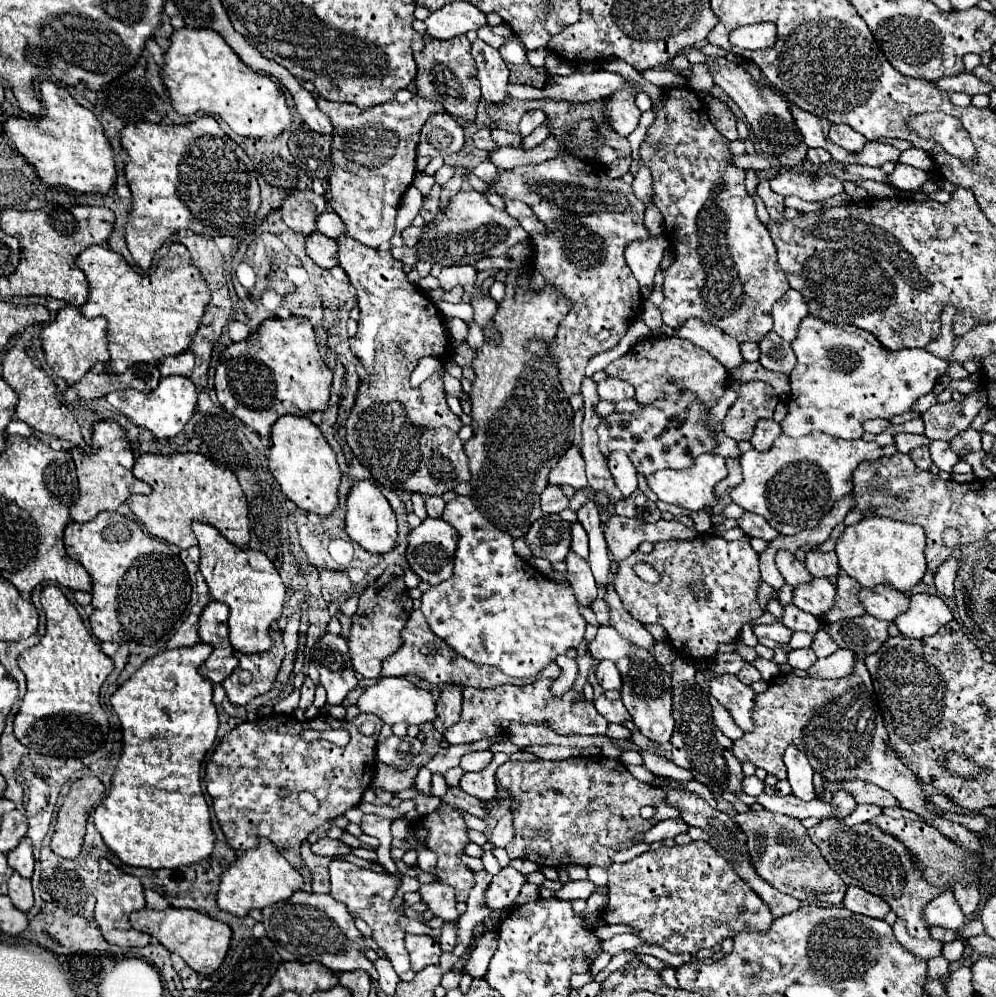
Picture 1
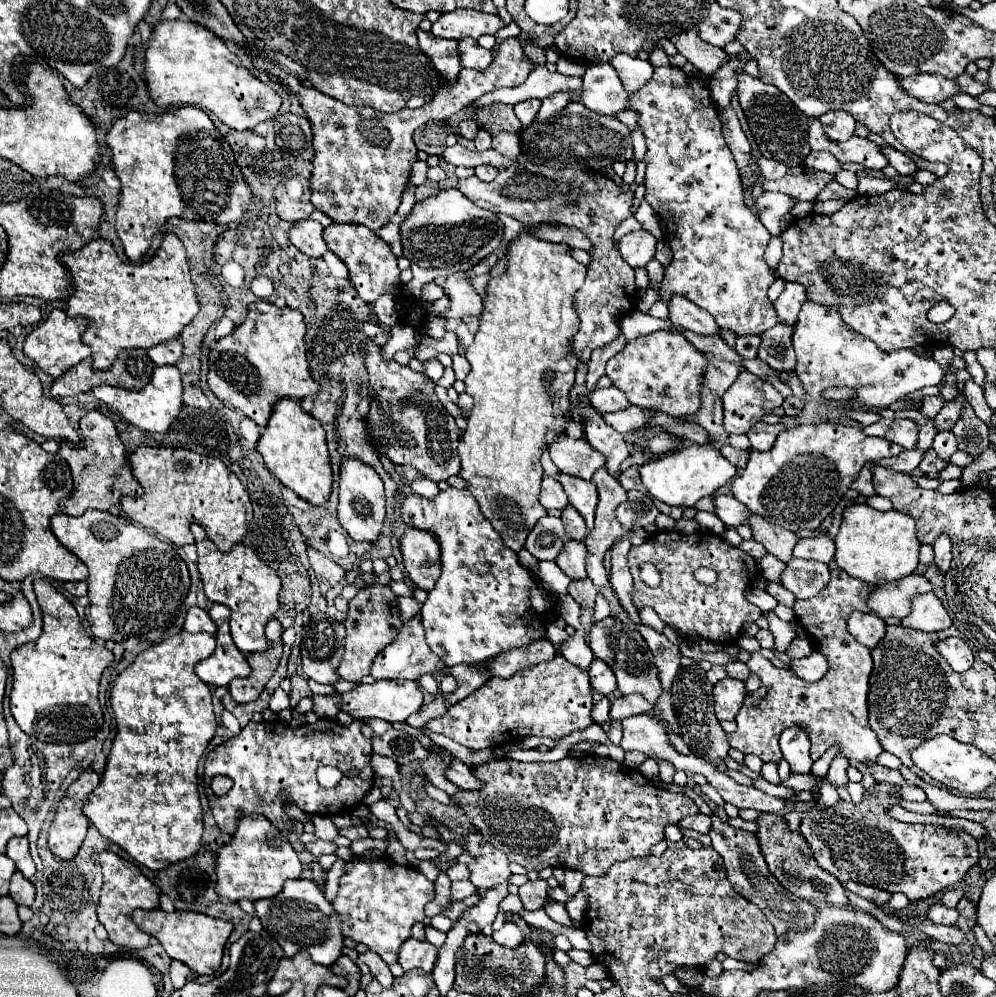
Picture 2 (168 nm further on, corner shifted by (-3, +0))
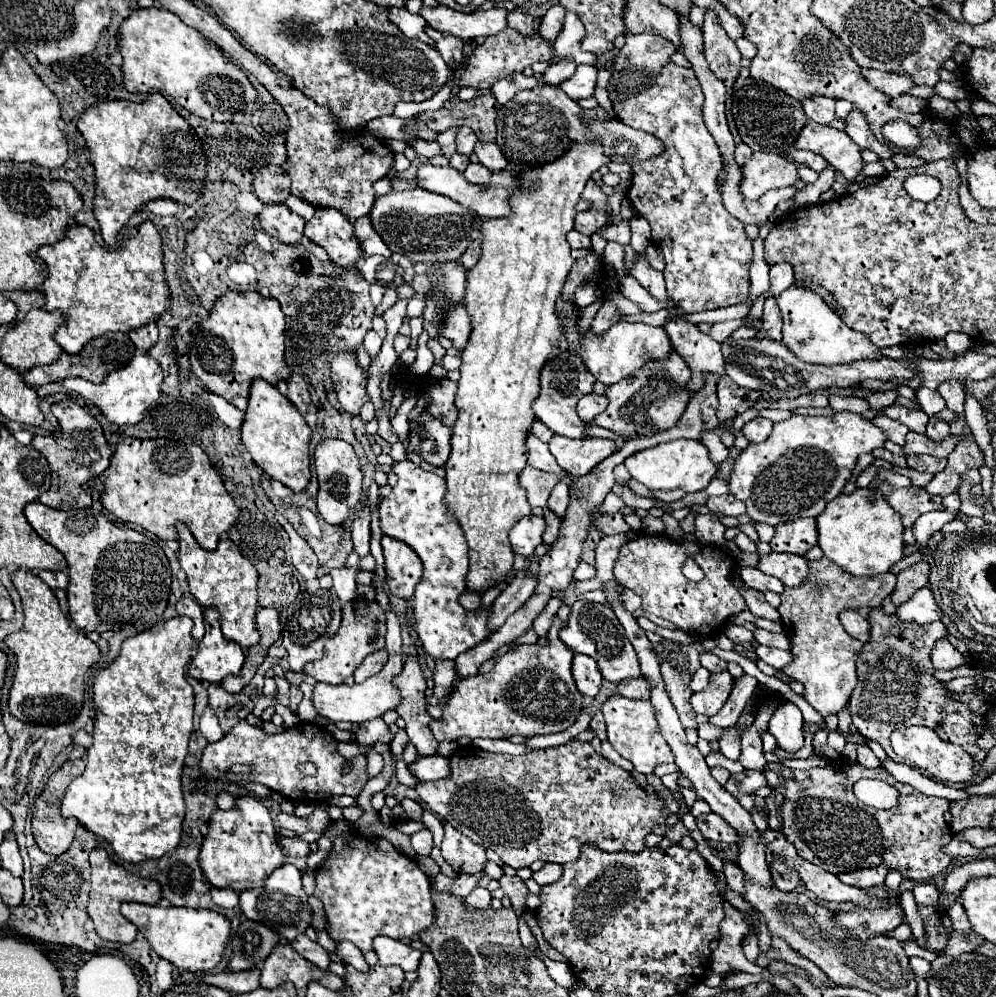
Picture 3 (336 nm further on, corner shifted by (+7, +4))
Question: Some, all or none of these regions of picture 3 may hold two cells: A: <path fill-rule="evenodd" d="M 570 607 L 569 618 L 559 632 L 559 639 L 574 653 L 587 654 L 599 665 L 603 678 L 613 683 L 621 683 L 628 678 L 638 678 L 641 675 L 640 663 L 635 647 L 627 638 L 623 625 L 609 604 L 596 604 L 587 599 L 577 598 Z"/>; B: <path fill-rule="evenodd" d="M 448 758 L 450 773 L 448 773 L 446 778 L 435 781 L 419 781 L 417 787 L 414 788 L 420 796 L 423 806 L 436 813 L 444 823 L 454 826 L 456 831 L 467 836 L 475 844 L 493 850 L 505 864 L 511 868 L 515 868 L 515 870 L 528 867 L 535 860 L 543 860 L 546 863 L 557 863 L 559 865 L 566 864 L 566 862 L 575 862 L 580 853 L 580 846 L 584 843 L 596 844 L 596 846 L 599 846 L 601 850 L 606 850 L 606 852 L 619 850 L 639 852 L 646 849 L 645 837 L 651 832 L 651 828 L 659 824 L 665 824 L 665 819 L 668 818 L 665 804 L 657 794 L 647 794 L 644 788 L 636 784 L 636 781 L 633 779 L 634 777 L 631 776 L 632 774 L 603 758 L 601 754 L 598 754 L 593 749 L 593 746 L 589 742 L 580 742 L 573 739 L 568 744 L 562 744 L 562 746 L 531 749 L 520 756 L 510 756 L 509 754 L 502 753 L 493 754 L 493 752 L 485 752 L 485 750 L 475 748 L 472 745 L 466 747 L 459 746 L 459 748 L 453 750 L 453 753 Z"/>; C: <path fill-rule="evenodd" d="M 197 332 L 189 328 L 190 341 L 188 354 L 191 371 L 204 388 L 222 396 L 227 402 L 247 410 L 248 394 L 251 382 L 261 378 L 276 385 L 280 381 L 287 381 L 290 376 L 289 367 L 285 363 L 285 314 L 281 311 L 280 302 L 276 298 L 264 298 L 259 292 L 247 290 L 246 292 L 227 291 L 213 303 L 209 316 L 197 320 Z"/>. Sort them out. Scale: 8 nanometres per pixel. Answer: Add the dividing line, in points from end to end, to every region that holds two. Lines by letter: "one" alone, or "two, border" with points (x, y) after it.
A: one
B: one
C: one

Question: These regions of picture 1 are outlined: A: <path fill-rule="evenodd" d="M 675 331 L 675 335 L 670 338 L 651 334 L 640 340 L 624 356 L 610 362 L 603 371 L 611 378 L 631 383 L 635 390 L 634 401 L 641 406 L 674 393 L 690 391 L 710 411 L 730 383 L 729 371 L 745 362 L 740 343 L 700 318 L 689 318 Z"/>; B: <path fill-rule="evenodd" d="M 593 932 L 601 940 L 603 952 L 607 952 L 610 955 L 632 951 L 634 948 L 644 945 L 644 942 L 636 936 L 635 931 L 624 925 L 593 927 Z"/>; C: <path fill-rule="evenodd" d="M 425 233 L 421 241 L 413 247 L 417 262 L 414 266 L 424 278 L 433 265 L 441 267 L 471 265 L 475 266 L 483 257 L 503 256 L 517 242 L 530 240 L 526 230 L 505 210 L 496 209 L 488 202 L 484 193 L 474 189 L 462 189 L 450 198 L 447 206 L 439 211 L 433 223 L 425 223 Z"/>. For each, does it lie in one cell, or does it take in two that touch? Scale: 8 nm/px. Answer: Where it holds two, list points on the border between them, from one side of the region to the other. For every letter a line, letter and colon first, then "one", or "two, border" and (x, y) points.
A: two, border (674, 335), (688, 339), (707, 350), (728, 371)
B: two, border (634, 934), (624, 931), (601, 941)
C: one

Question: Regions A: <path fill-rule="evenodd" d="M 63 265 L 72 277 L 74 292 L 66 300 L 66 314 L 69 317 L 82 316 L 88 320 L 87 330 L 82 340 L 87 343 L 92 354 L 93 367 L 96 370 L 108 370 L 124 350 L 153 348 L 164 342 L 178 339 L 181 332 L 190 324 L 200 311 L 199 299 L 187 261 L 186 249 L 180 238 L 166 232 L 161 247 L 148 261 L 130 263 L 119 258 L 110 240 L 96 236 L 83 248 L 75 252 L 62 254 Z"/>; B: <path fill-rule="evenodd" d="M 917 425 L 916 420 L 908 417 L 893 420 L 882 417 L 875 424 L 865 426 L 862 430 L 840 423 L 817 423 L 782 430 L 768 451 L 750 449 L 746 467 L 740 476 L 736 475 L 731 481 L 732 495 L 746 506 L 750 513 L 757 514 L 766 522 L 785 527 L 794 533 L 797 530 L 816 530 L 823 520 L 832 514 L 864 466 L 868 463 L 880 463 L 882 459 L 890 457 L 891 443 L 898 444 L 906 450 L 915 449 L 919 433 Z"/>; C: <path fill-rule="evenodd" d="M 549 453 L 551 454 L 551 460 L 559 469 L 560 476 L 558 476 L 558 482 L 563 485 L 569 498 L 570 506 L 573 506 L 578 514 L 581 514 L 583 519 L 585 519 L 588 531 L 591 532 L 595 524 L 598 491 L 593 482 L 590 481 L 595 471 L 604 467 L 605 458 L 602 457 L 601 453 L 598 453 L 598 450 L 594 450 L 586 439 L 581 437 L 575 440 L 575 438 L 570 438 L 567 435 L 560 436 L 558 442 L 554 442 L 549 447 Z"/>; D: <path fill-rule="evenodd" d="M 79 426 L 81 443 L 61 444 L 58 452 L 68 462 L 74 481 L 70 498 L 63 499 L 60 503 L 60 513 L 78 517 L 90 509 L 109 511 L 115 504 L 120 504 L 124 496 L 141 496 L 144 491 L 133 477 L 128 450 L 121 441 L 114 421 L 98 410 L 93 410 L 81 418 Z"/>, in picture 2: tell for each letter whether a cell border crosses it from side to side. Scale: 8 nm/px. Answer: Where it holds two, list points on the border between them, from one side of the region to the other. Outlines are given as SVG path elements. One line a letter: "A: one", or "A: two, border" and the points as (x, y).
A: one
B: two, border (862, 429), (867, 435), (884, 437), (890, 443)
C: two, border (560, 473), (573, 475), (589, 481)
D: one

